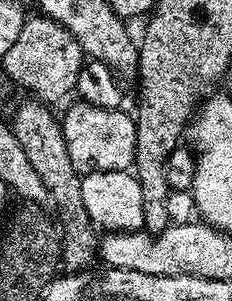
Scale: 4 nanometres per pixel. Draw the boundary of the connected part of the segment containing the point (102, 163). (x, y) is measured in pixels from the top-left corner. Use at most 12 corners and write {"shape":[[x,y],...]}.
{"shape":[[76,101],[61,119],[80,173],[129,171],[137,124]]}

